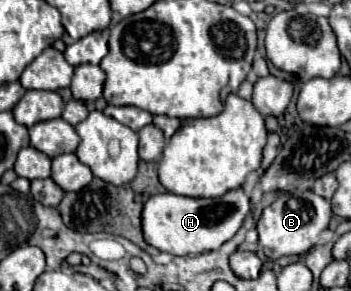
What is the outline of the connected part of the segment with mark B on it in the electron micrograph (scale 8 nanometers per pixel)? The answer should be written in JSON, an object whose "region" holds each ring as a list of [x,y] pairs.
{"region":[[[294,190],[278,196],[268,208],[264,208],[262,218],[258,220],[258,236],[264,254],[270,260],[278,260],[282,256],[298,256],[306,254],[318,240],[320,232],[328,228],[332,218],[330,202],[312,190]]]}

